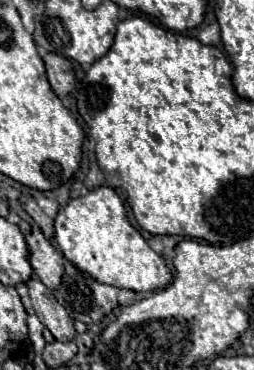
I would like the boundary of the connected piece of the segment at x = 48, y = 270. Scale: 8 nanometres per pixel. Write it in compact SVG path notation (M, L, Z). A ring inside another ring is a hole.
M32 228L32 232L26 236L26 242L30 246L30 264L36 272L36 276L50 290L56 290L60 286L62 274L64 274L62 254L44 238L40 228Z

